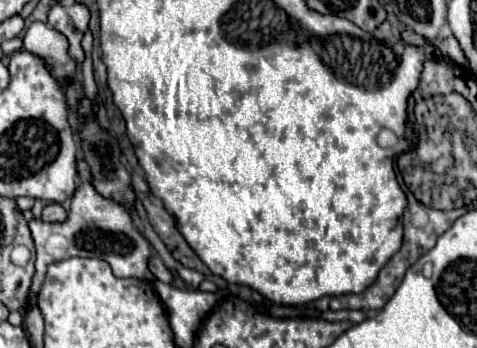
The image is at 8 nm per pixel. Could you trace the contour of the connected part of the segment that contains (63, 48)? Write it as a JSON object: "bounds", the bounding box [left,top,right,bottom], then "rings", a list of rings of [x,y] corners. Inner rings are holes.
{"bounds":[23,22,77,84],"rings":[[[33,22],[25,32],[23,48],[41,56],[53,68],[61,84],[67,76],[75,80],[77,64],[67,54],[67,38],[63,38],[63,34],[47,28],[43,22]]]}

